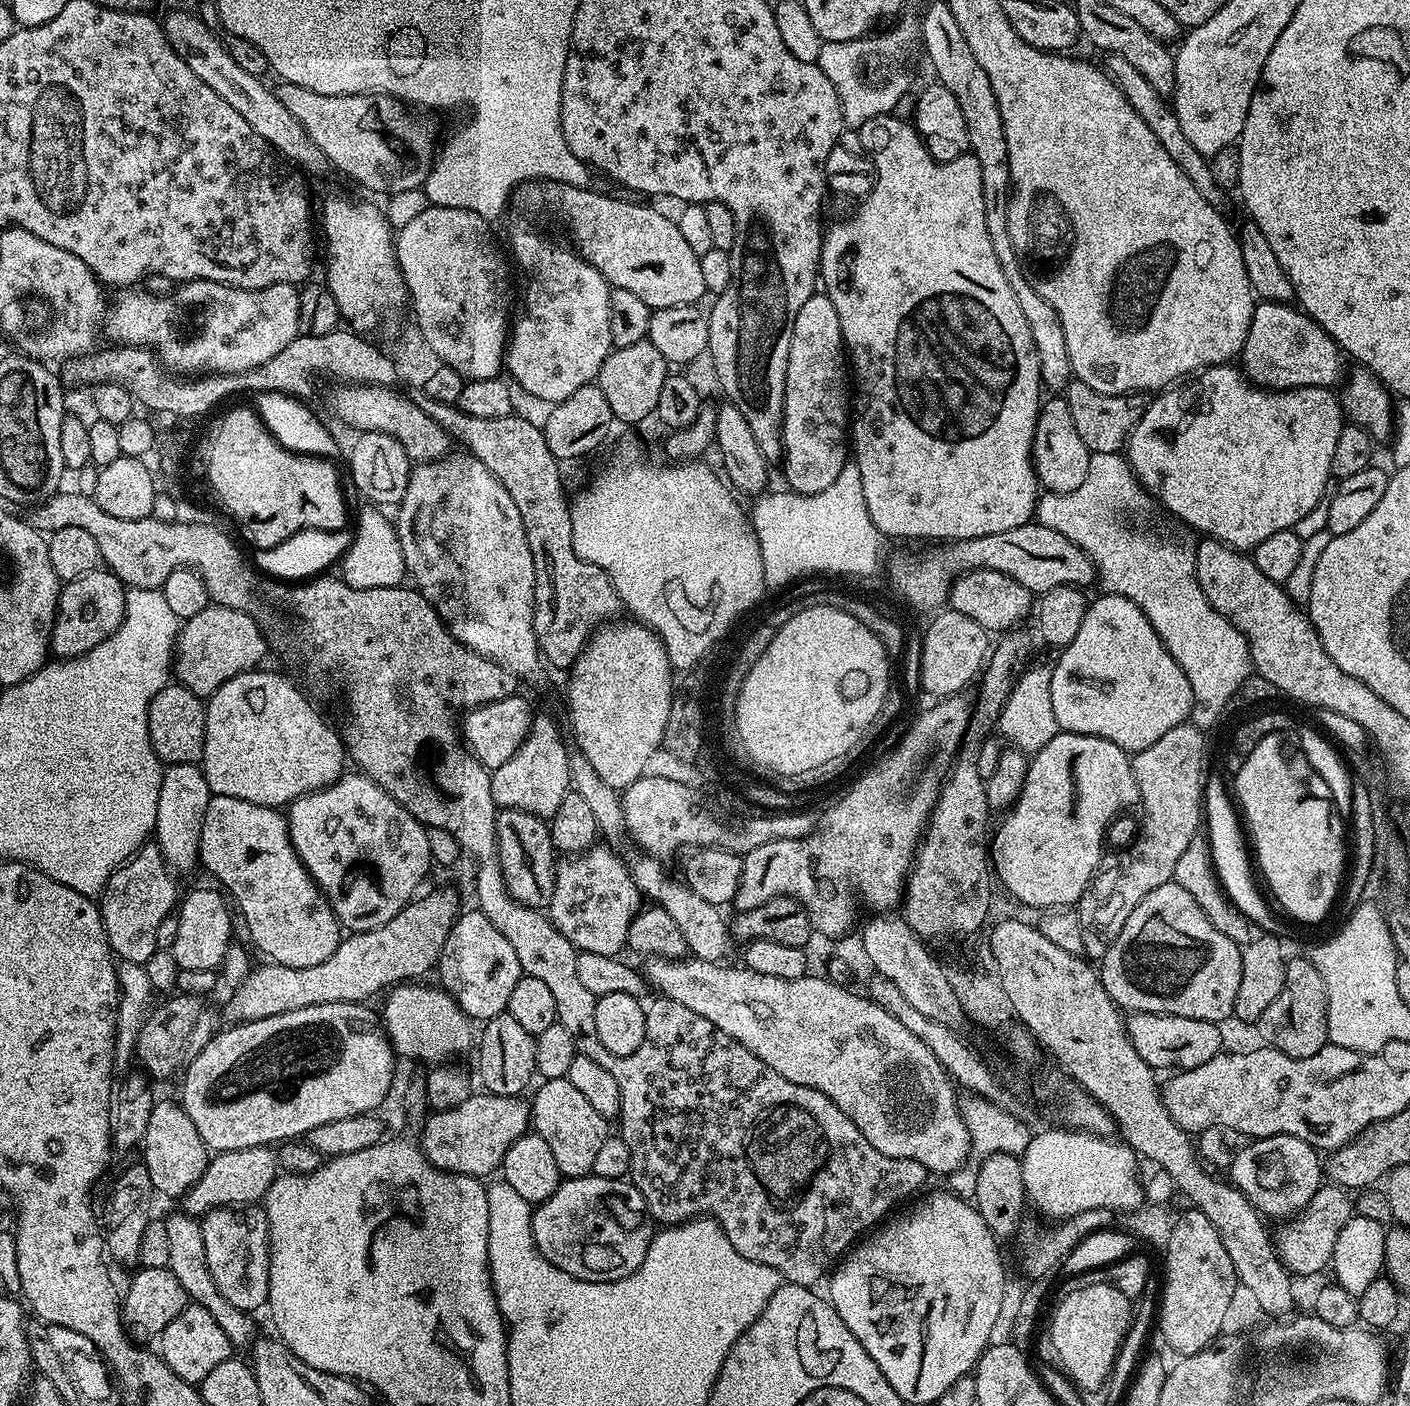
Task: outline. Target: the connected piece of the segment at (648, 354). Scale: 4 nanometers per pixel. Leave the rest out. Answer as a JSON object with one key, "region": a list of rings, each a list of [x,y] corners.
{"region":[[[648,339],[634,342],[634,346],[613,348],[612,353],[602,362],[602,370],[596,375],[595,383],[600,385],[602,394],[606,394],[606,402],[610,402],[613,421],[624,424],[640,424],[647,416],[651,417],[658,406],[658,394],[662,394],[662,382],[670,375],[670,365],[666,358],[662,358],[662,350],[654,346]]]}

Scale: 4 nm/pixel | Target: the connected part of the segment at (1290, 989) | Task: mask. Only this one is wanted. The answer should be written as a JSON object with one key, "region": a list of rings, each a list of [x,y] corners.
{"region":[[[1289,959],[1286,963],[1286,978],[1282,991],[1278,998],[1270,1002],[1270,1006],[1262,1013],[1254,1025],[1255,1031],[1260,1031],[1260,1036],[1269,1048],[1277,1048],[1282,1054],[1290,1058],[1310,1058],[1310,1054],[1318,1054],[1328,1043],[1328,999],[1326,998],[1326,986],[1322,982],[1322,974],[1314,970],[1311,959],[1304,960]]]}

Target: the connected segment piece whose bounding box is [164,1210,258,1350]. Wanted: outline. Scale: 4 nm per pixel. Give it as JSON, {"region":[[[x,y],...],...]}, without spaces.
{"region":[[[177,1210],[172,1217],[164,1220],[164,1225],[170,1249],[167,1268],[174,1274],[174,1278],[178,1278],[178,1283],[182,1290],[186,1290],[189,1301],[210,1310],[214,1322],[218,1322],[218,1326],[222,1326],[226,1333],[226,1338],[230,1338],[233,1349],[247,1349],[257,1339],[256,1324],[249,1313],[238,1310],[238,1306],[230,1306],[230,1302],[226,1302],[222,1294],[218,1294],[218,1286],[214,1286],[214,1278],[210,1278],[210,1266],[206,1266],[206,1245],[202,1242],[200,1220],[183,1210]]]}

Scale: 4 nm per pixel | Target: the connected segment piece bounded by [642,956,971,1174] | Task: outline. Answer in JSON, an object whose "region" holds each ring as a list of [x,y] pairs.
{"region":[[[649,956],[643,961],[642,971],[645,980],[660,991],[657,993],[663,999],[682,1002],[682,1006],[694,1010],[694,1014],[702,1014],[702,1018],[714,1022],[722,1034],[730,1034],[734,1042],[742,1042],[746,1050],[762,1058],[770,1070],[778,1070],[782,1078],[826,1094],[826,1098],[830,1098],[830,1102],[834,1102],[834,1106],[838,1106],[838,1110],[858,1126],[866,1142],[882,1155],[913,1160],[932,1174],[951,1174],[967,1163],[971,1140],[960,1113],[954,1081],[929,1046],[906,1030],[897,1018],[882,1010],[867,995],[860,993],[859,996],[843,988],[843,983],[823,975],[773,978],[767,974],[754,974],[754,970],[743,966],[724,967],[728,966],[695,958],[667,960]]]}

